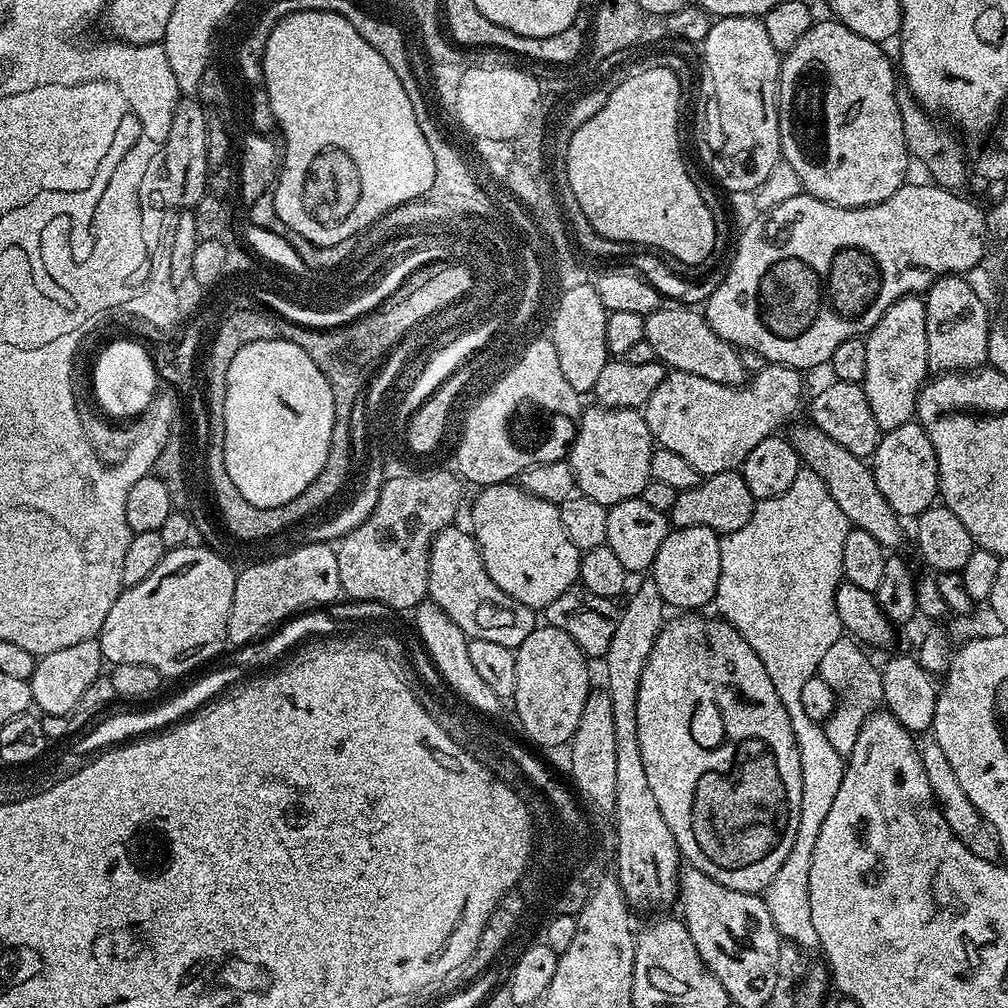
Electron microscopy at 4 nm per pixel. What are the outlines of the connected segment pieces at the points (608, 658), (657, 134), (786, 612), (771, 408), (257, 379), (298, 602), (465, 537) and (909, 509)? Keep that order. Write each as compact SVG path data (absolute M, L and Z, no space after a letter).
M650 578L644 580L623 601L619 609L618 626L614 626L614 638L610 638L610 650L602 658L604 676L608 679L606 691L610 698L610 706L614 709L614 755L616 755L618 790L616 791L616 869L614 875L620 881L620 889L628 899L629 905L636 908L668 908L677 903L680 895L680 873L682 857L680 847L676 845L670 826L666 826L666 818L662 810L658 810L658 801L650 791L650 782L646 778L646 765L642 763L642 746L638 746L638 682L642 678L642 670L646 670L646 662L650 658L650 650L654 650L654 642L666 623L666 605L662 594L658 594L658 586Z
M636 70L625 75L624 81L614 92L616 96L611 96L606 106L597 107L596 114L589 115L584 128L579 128L576 137L570 140L570 154L566 156L564 170L569 174L569 188L572 191L575 207L583 208L586 214L592 216L592 222L600 227L600 232L609 232L617 236L617 245L645 244L643 246L645 249L659 250L665 257L673 256L680 264L700 264L703 260L710 259L716 252L715 244L712 242L714 220L708 220L709 207L704 208L706 204L700 201L700 196L696 196L696 188L688 184L688 176L684 176L684 168L680 168L680 155L676 152L676 80L672 80L668 72Z
M804 466L786 494L756 501L750 522L746 522L742 530L725 532L720 536L724 570L718 574L714 608L735 626L746 642L750 642L754 654L762 658L762 666L766 666L766 674L770 674L770 682L774 682L774 690L778 690L782 706L786 706L802 762L802 810L798 810L798 834L794 838L794 846L790 846L790 854L786 854L786 862L778 866L778 874L774 874L762 893L764 905L770 910L770 918L781 937L785 941L793 940L800 948L815 949L818 945L818 933L814 930L814 922L810 922L810 858L814 858L814 846L818 842L822 822L826 822L826 814L838 795L838 786L842 786L846 763L842 752L840 756L839 747L826 738L822 724L805 713L801 691L807 681L817 677L819 663L825 653L840 644L842 625L836 609L836 591L844 580L842 542L846 542L849 527L846 514L842 514L842 510L838 510L838 502L830 498L826 482L822 482L814 470Z
M765 363L762 371L755 373L747 381L746 386L732 387L730 385L719 385L717 382L710 382L709 379L700 378L695 374L682 373L677 371L669 371L665 375L664 380L658 386L658 390L654 390L654 394L650 394L650 398L645 402L642 415L646 426L650 430L653 441L659 447L666 450L674 450L674 454L679 454L681 458L686 458L686 462L690 462L690 466L694 466L694 470L700 472L701 477L713 476L714 474L722 474L723 472L737 471L743 465L746 454L750 454L750 450L754 450L754 446L758 446L758 442L762 442L762 438L773 435L777 431L776 428L783 420L788 420L800 408L800 399L804 396L804 380L801 369L791 368L785 364L769 364Z
M250 342L235 354L226 372L224 393L224 461L226 474L230 474L234 486L238 486L238 494L242 494L250 506L259 508L282 506L298 498L298 494L322 474L322 466L326 466L330 454L335 420L334 390L330 382L326 382L326 374L322 374L322 370L314 366L314 358L310 358L302 346L294 346L294 342Z
M304 542L301 548L276 556L273 560L260 560L249 568L240 568L234 586L234 602L230 602L227 643L232 646L251 644L280 627L289 618L309 610L320 610L332 604L341 595L338 578L338 558L331 543Z
M449 526L434 538L428 555L428 596L462 630L465 636L482 642L498 642L513 650L520 648L538 626L533 608L510 598L490 578L476 546L476 538L467 527Z
M909 422L883 433L875 454L870 458L870 467L878 482L878 490L882 490L882 498L886 498L886 502L890 502L890 506L902 518L915 518L927 508L933 507L940 486L938 458L926 430L918 422Z

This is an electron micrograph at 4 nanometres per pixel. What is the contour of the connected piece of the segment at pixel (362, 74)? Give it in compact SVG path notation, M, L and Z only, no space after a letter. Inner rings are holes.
M308 10L282 17L273 26L266 41L262 66L264 67L262 88L268 91L266 101L272 108L278 132L284 135L282 167L279 169L273 191L274 207L279 218L286 222L290 230L302 234L302 237L309 239L310 242L324 247L334 246L344 238L359 237L358 234L363 228L364 231L371 229L372 225L391 208L424 198L424 188L428 188L428 183L432 181L432 156L428 156L428 148L424 148L424 140L420 140L420 132L416 132L416 120L412 120L412 108L408 108L408 100L404 100L404 92L400 92L400 84L396 84L396 76L388 72L388 64L384 63L378 51L374 50L357 30L354 30L354 26L342 14Z

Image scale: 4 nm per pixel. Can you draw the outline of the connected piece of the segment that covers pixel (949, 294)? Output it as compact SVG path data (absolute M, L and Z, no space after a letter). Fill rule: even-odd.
M949 274L933 282L926 293L926 350L928 366L933 373L971 372L985 367L988 359L988 330L990 309L982 306L982 298L970 290L967 279L960 274Z

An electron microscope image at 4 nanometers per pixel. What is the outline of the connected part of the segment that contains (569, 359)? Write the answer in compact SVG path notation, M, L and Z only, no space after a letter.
M594 284L590 288L577 289L564 297L556 324L556 343L560 349L562 374L570 386L581 394L591 393L598 382L598 374L602 374L602 366L609 362L606 346L606 306L602 306L602 298L598 298L598 290Z

